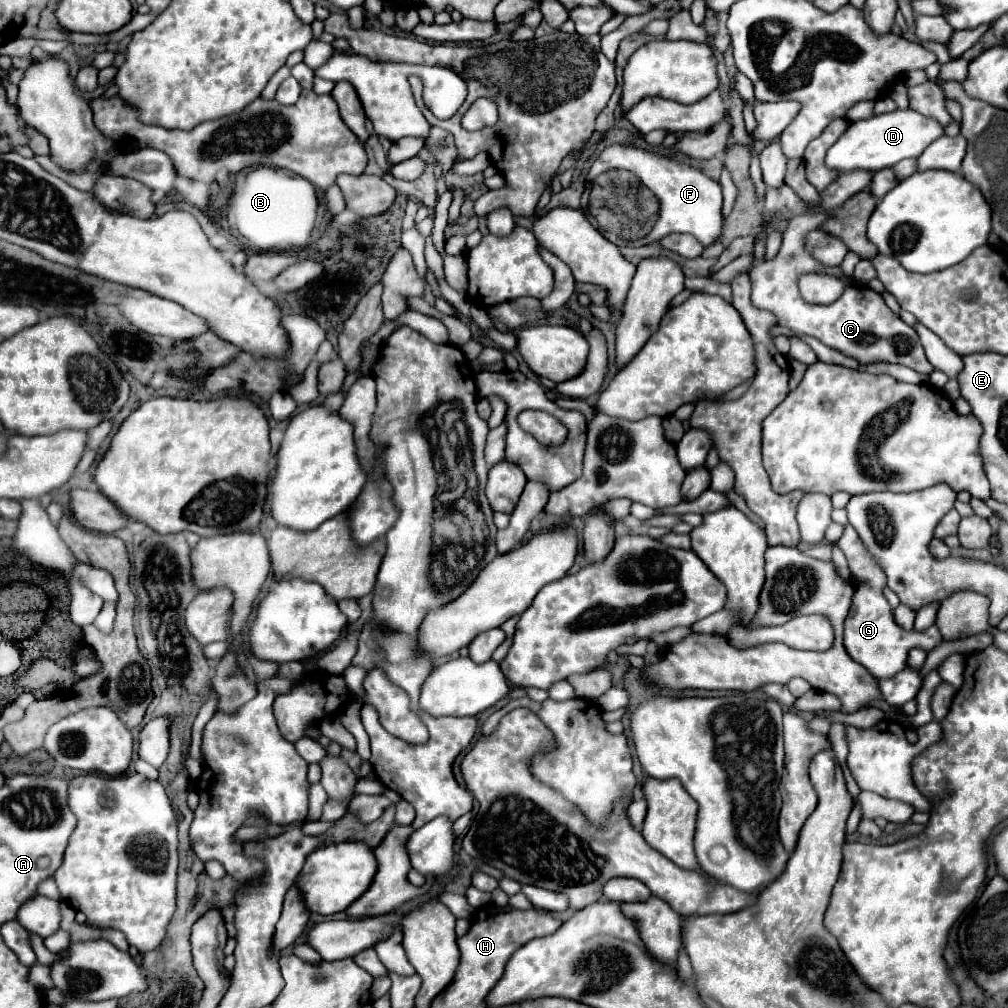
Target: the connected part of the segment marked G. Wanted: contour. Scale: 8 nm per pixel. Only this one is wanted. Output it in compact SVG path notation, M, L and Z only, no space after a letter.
M850 524L846 526L844 536L838 540L838 546L844 552L854 578L860 582L860 586L854 592L848 618L844 622L844 646L850 658L862 664L874 678L890 678L898 670L906 668L906 656L910 648L920 647L928 652L942 642L942 636L936 624L924 632L916 632L916 630L906 632L894 622L892 608L882 594L882 588L886 586L886 574L878 566L874 556L866 550L866 546L862 544L862 540L858 538L856 530Z

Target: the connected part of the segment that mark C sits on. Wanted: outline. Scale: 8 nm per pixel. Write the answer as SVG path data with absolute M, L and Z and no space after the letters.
M808 210L794 220L788 222L788 228L784 232L782 246L778 254L772 260L762 262L756 266L752 276L752 302L758 308L770 310L778 316L780 326L786 326L798 334L808 334L818 338L822 344L842 352L848 358L854 358L860 364L872 364L872 362L896 362L904 364L916 372L930 374L934 366L926 360L926 354L922 350L922 344L918 342L918 334L912 326L900 320L898 314L894 314L884 298L866 288L848 284L842 292L842 296L832 304L808 304L798 290L798 278L808 272L820 272L837 277L844 276L838 266L830 268L820 264L808 250L806 250L806 236L812 230L818 230L826 222L826 214L818 214L814 210Z

